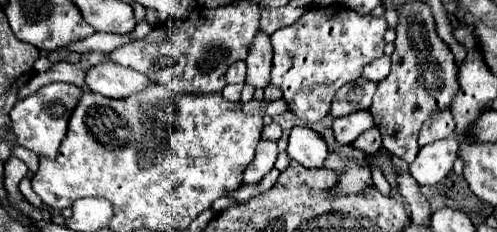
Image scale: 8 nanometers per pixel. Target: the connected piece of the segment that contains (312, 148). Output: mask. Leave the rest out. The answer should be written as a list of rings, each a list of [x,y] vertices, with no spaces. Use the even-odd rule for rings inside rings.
[[[294,127],[288,141],[288,157],[304,165],[306,169],[320,169],[328,157],[328,147],[324,139],[312,129]]]

